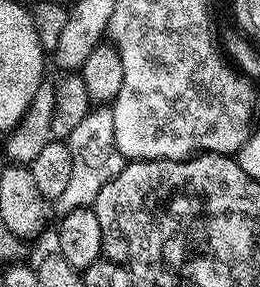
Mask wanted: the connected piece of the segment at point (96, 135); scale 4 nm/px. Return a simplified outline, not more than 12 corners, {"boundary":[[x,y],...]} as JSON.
{"boundary":[[94,107],[68,139],[72,175],[55,214],[89,209],[128,158],[116,113]]}

